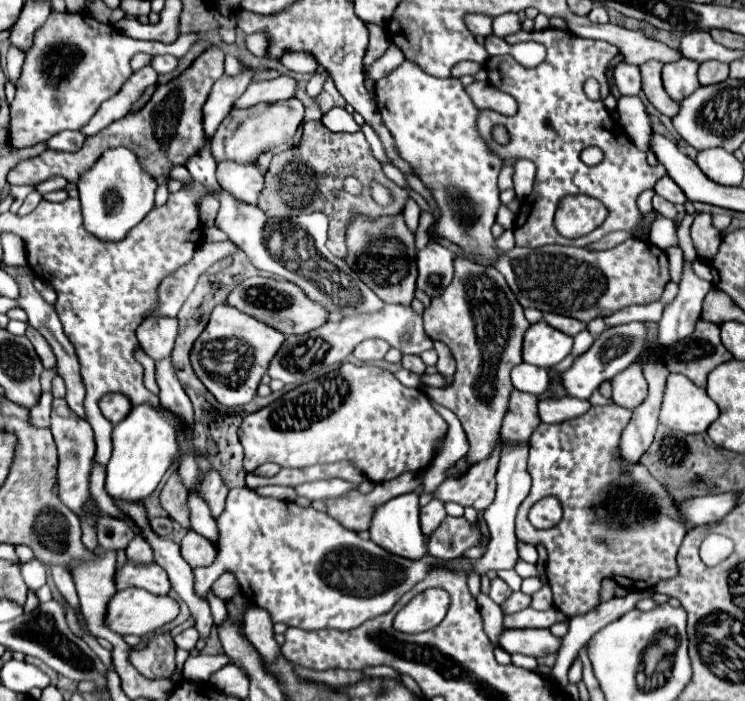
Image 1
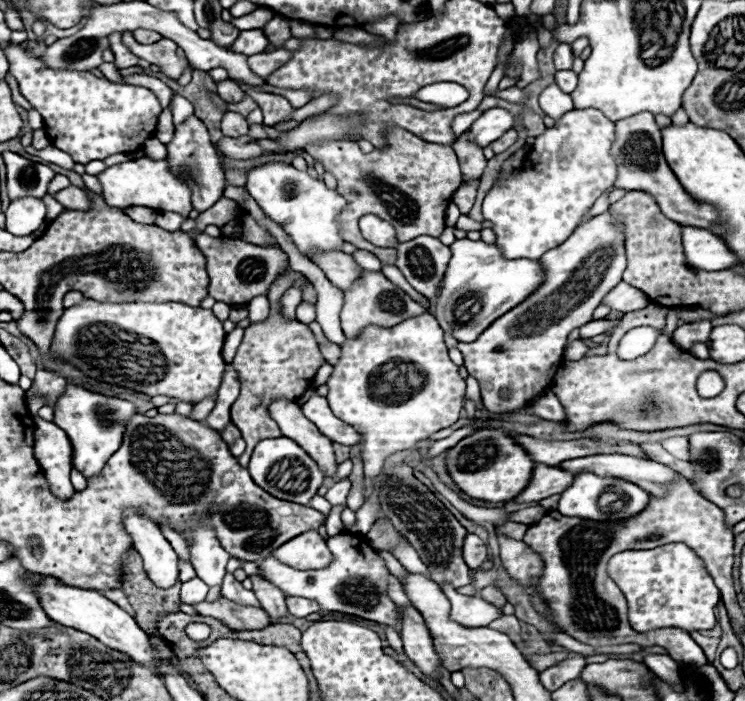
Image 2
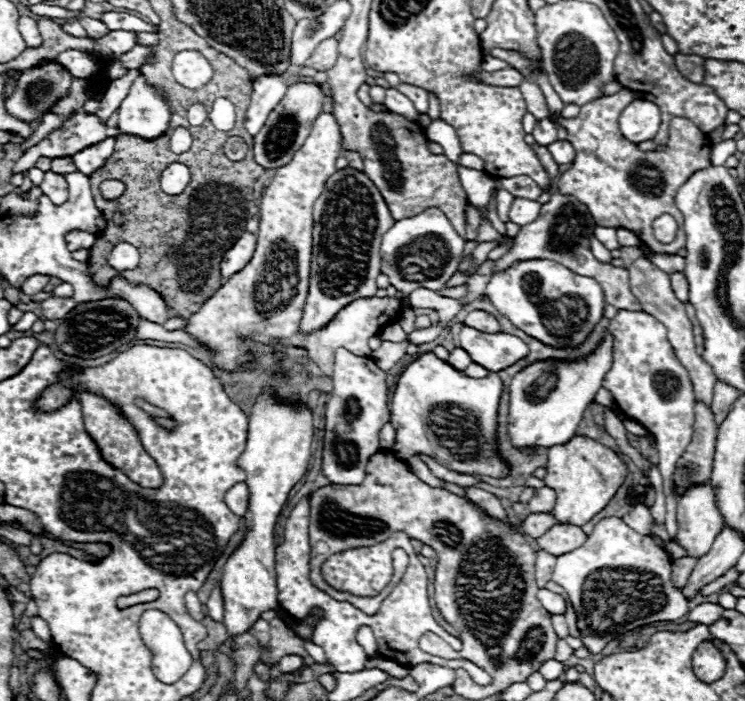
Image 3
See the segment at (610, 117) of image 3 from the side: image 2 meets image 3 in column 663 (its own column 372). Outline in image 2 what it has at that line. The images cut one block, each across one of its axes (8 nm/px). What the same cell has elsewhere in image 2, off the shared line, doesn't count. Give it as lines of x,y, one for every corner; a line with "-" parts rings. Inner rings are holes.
392,130
388,134
388,148
374,150
370,154
364,154
358,148
358,142
350,140
310,144
306,152
314,160
322,162
324,170
336,178
336,192
346,200
346,208
336,218
342,238
362,250
376,254
384,264
394,264
396,248
380,248
364,240
358,228
358,220
366,214
374,214
390,222
396,230
398,244
422,234
438,238
446,226
444,212
450,204
450,198
462,184
462,172
452,148
428,144
404,130

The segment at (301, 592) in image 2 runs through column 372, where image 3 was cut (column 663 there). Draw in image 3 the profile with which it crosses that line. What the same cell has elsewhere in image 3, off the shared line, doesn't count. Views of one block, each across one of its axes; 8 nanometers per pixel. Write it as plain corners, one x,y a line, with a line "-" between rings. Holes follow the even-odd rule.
604,518
596,524
594,532
588,536
586,544
574,552
562,554
556,560
556,568
552,572
552,580
560,584
570,598
578,614
578,628
582,632
582,644
598,654
610,642
622,636
628,630
634,630
644,624
662,622
662,620
678,620
688,614
688,602
680,590
672,588
672,562
664,548
658,548
650,536
634,532
622,518

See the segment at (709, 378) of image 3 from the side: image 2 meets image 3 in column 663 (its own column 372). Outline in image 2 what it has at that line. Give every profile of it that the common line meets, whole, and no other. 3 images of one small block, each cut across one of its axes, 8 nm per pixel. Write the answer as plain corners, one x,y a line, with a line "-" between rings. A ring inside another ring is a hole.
360,270
360,280
354,280
352,290
344,290
344,306
340,312
342,330
346,336
356,336
360,328
366,324
378,324
378,326
394,326
410,316
418,316
426,312
418,302
414,302
402,288
392,284
382,272
370,272

